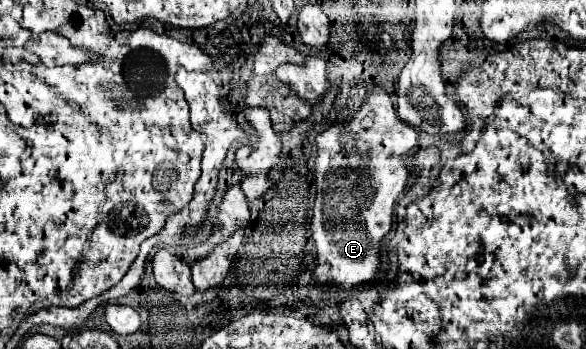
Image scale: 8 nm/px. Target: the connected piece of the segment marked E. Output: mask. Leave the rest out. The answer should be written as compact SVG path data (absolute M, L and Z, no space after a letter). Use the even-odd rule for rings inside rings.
M373 86L367 100L355 110L353 118L345 124L331 124L317 134L317 160L315 160L315 184L317 198L313 208L311 232L317 244L315 278L323 282L335 282L339 288L353 288L369 282L379 272L379 242L391 230L393 204L403 194L409 176L409 162L403 158L417 146L417 132L407 126L393 108L391 96L379 86Z

